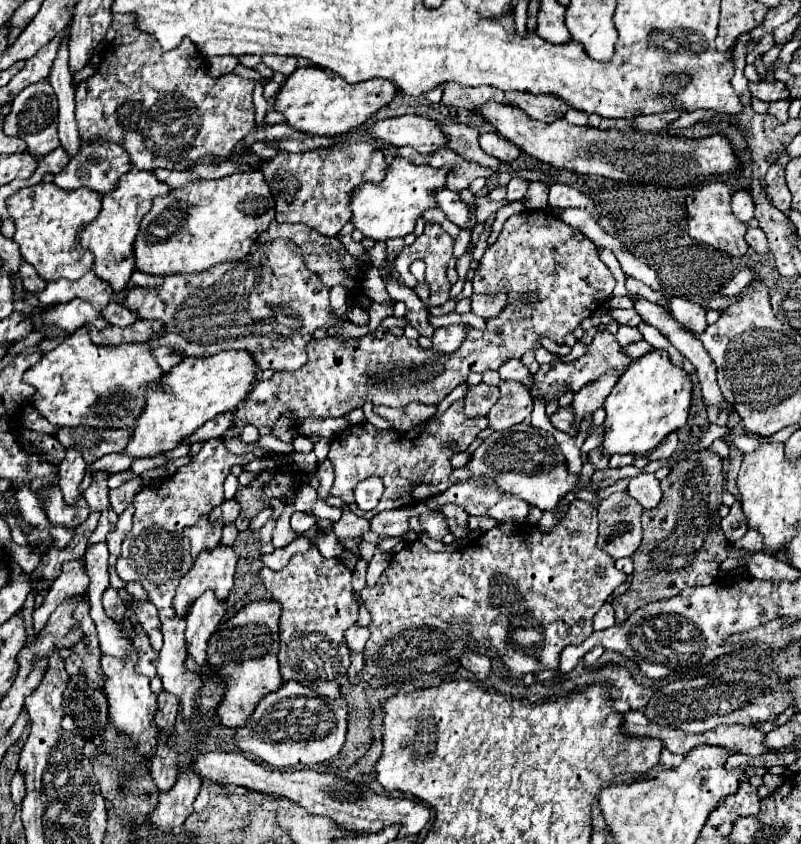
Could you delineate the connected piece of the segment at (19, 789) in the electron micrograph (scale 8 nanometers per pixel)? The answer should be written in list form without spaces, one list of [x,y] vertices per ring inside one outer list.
[[[20,770],[14,774],[10,786],[12,786],[12,798],[14,798],[14,802],[16,802],[18,808],[20,808],[20,802],[22,802],[22,798],[24,798],[24,776],[22,776]]]

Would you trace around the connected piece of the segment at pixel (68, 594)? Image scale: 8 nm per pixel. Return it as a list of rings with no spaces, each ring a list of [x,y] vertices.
[[[82,560],[64,562],[62,574],[54,580],[54,584],[48,590],[42,606],[36,608],[34,614],[32,614],[32,620],[34,620],[34,636],[38,636],[42,632],[42,628],[46,626],[46,622],[50,618],[50,614],[60,604],[70,602],[70,600],[76,600],[86,588],[88,588],[88,576],[84,572]]]

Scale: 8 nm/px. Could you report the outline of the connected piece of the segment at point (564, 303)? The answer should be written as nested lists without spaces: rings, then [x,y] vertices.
[[[524,210],[504,222],[500,236],[486,248],[472,278],[474,292],[508,292],[504,312],[488,318],[486,330],[470,326],[464,342],[452,354],[424,350],[416,340],[394,334],[386,334],[384,338],[354,338],[346,344],[336,342],[332,336],[310,340],[306,346],[310,358],[300,370],[276,370],[270,380],[254,386],[246,402],[238,404],[234,416],[236,434],[242,432],[246,422],[256,428],[274,426],[286,410],[292,410],[294,420],[300,422],[308,416],[338,418],[366,400],[392,408],[410,402],[438,404],[456,386],[464,384],[470,372],[498,370],[504,362],[522,358],[540,338],[564,344],[564,338],[612,294],[614,284],[614,274],[580,230],[560,222],[546,210]]]

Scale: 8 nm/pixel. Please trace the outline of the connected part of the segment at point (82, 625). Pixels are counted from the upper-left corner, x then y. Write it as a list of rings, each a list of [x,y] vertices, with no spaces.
[[[80,600],[80,604],[74,610],[74,620],[76,620],[76,630],[82,632],[82,638],[70,648],[72,654],[64,660],[66,672],[68,674],[78,674],[80,668],[86,670],[86,676],[98,686],[104,686],[104,676],[100,676],[100,646],[96,638],[96,626],[92,618],[88,616],[88,602]]]

